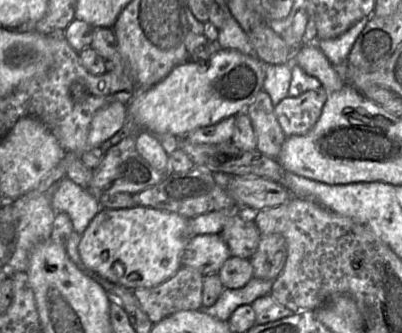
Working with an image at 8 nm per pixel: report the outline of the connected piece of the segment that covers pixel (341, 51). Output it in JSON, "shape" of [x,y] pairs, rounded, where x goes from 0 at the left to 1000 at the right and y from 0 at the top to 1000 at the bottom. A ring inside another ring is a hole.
{"shape":[[[905,48],[861,96],[836,114],[789,117],[786,135],[806,159],[831,204],[863,177],[881,126],[915,66],[918,48]]]}

